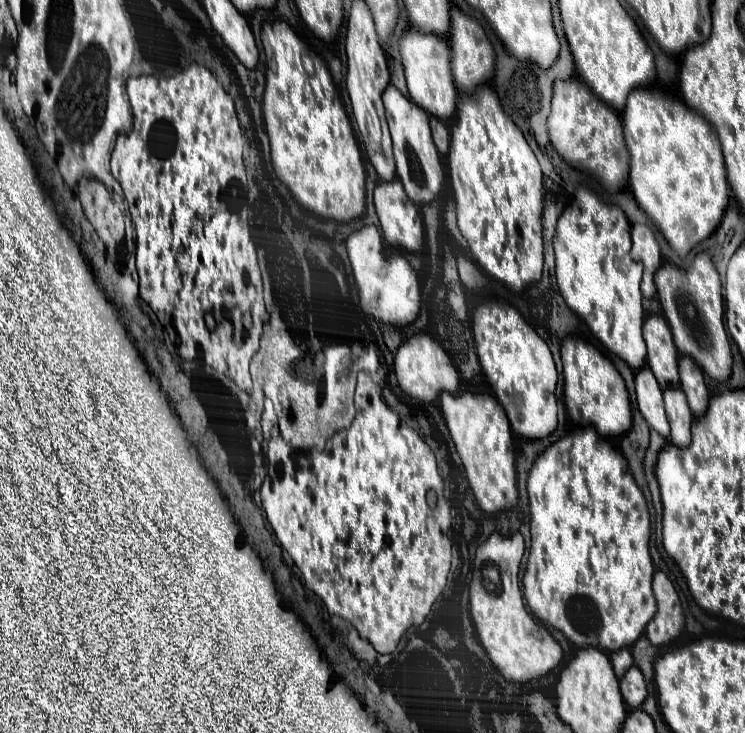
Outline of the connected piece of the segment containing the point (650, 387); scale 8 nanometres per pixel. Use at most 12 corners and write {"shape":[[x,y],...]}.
{"shape":[[644,365],[636,373],[638,409],[664,439],[670,425],[662,389]]}

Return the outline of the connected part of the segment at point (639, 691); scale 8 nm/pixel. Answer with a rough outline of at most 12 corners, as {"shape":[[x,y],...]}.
{"shape":[[636,665],[620,679],[624,701],[634,709],[646,699]]}

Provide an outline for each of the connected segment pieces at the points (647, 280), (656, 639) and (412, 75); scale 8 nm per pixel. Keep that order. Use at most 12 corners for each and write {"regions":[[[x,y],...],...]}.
{"regions":[[[648,225],[632,227],[632,257],[644,265],[642,295],[656,295],[654,273],[662,265]],[[654,573],[658,611],[646,627],[654,645],[670,643],[684,629],[672,581]],[[406,29],[398,41],[410,99],[448,119],[456,109],[450,47]]]}

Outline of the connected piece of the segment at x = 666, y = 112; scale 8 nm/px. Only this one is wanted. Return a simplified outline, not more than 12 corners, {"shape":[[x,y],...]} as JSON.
{"shape":[[628,95],[634,199],[686,257],[728,205],[720,139],[682,99]]}

